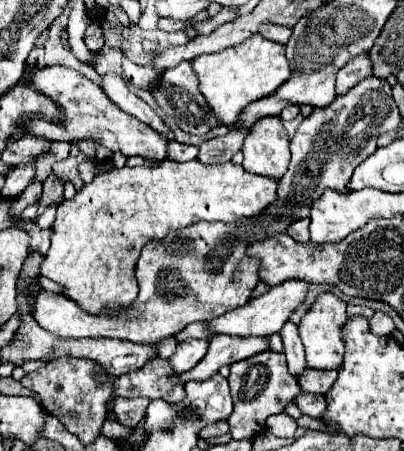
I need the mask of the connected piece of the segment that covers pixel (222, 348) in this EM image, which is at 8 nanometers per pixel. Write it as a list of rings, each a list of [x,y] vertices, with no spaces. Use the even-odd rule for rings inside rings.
[[[216,335],[210,341],[210,349],[206,357],[194,369],[174,377],[176,381],[204,381],[218,373],[220,367],[232,365],[236,361],[248,359],[252,355],[264,353],[270,349],[268,337],[232,337],[232,335]]]

